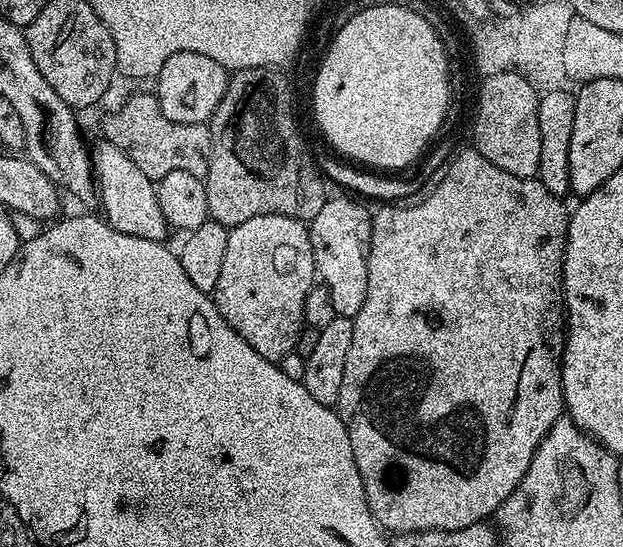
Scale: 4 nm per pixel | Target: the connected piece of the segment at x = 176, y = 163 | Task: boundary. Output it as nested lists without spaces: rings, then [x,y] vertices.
[[[155,93],[132,94],[124,102],[121,110],[116,110],[104,122],[103,137],[113,142],[118,148],[125,150],[146,172],[146,176],[158,180],[169,172],[190,172],[194,176],[204,178],[210,168],[210,152],[212,151],[212,131],[205,123],[182,124],[172,122],[158,104]]]

